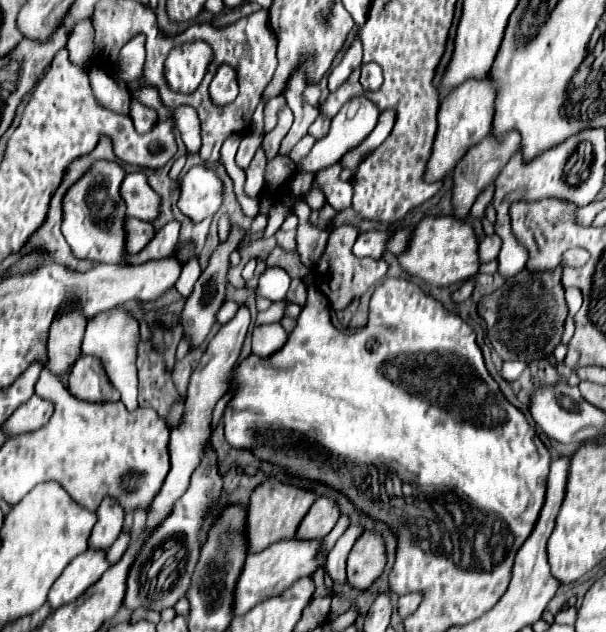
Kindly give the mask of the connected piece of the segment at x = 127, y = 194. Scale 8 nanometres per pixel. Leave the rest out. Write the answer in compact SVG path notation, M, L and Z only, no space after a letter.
M144 172L126 174L120 190L126 202L126 214L130 218L140 218L146 222L154 222L160 216L160 196L150 188Z

